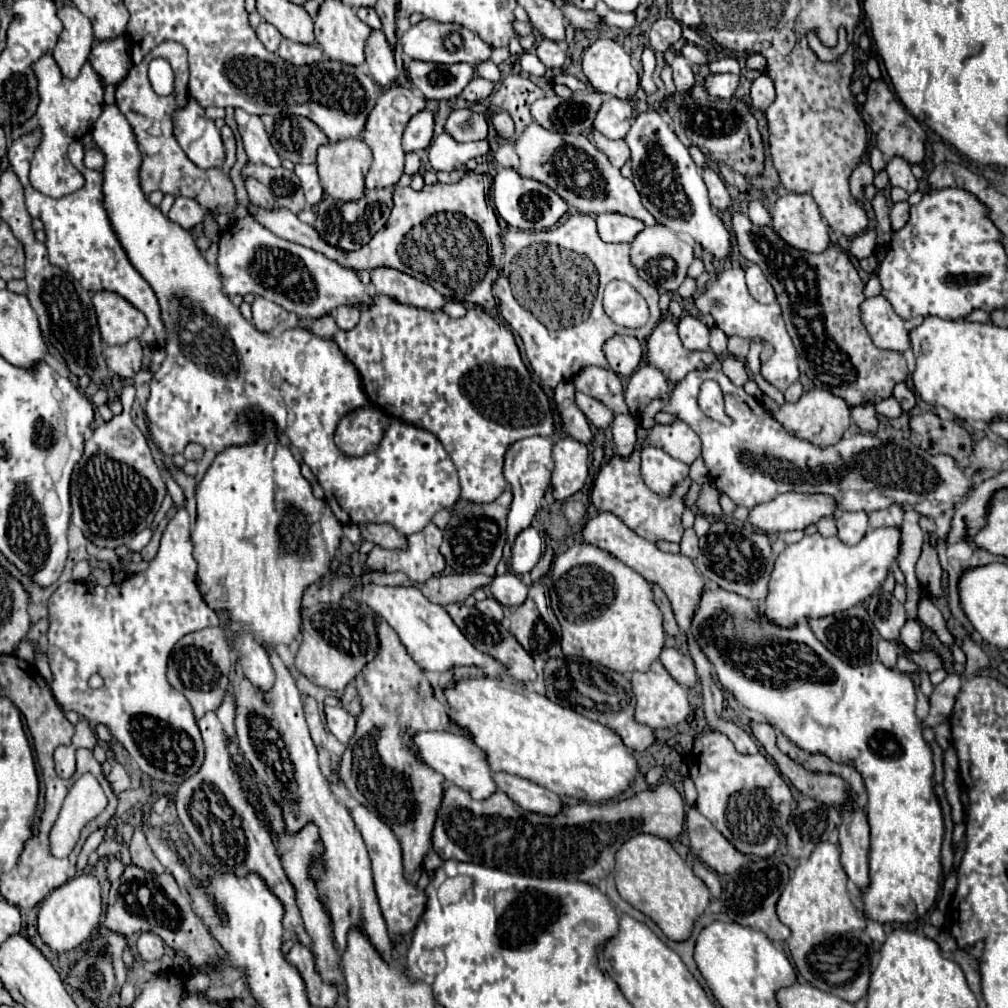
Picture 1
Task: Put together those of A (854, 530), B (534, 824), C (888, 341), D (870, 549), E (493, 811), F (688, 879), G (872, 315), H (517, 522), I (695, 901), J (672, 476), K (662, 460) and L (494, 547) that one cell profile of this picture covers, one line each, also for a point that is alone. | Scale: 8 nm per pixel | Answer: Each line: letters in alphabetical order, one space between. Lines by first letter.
A
B E
C G
D
F I
H
J K
L

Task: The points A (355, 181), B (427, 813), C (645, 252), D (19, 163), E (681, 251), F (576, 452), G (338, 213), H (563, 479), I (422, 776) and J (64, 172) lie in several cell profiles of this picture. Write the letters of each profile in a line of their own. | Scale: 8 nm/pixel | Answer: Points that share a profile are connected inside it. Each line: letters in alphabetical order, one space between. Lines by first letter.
A
B I
C E
D
F H
G
J

